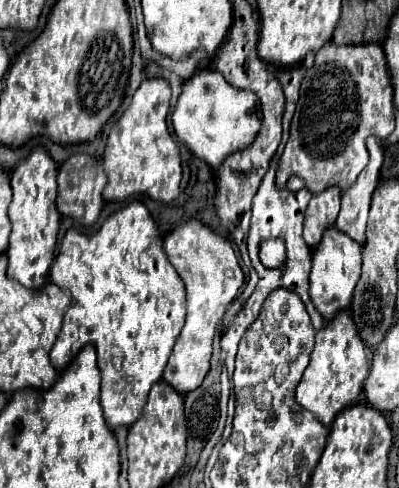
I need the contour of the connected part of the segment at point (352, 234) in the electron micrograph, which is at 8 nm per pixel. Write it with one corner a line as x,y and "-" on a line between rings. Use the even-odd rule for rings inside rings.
374,136
365,142
369,161
363,174
359,174
355,186
343,192
341,196
341,212
335,228
347,234
351,240
365,244
365,228
367,228
367,212
371,204
371,194
379,184
379,168
383,164
383,150

